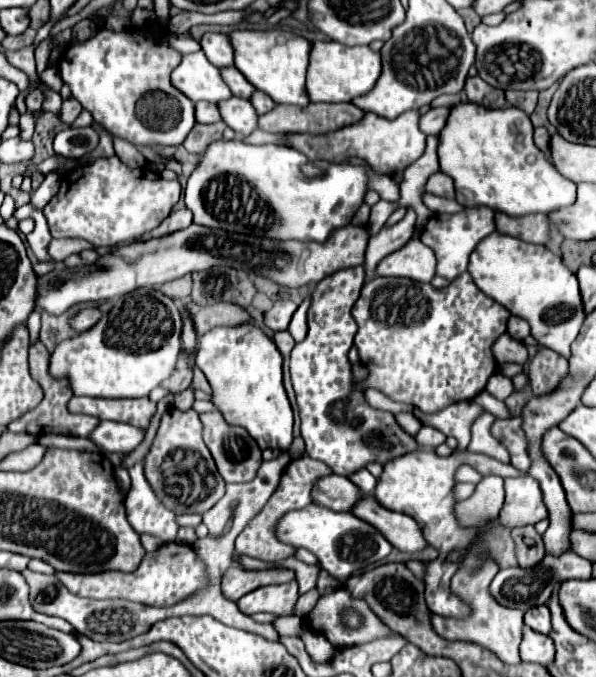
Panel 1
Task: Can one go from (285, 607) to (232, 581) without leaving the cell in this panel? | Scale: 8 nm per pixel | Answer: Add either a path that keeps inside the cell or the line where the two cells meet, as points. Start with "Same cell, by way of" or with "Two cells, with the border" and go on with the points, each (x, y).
Two cells, with the border (237, 602), (246, 593), (255, 591), (258, 587), (289, 583), (295, 580)

